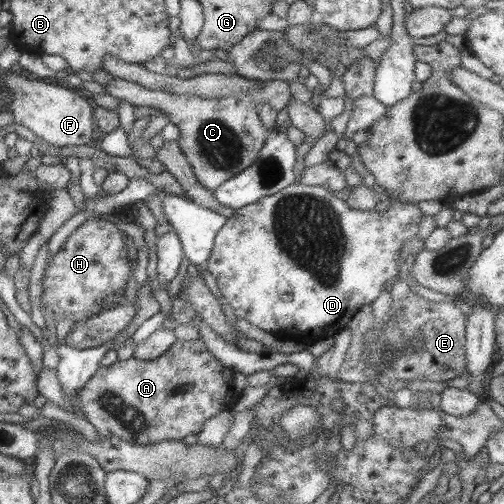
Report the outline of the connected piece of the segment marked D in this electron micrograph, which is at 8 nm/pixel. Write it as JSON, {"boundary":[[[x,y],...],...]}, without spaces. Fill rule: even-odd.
{"boundary":[[[304,181],[296,182],[271,194],[263,196],[253,204],[234,209],[233,214],[225,220],[225,224],[219,228],[209,252],[209,258],[205,262],[204,269],[213,275],[216,286],[221,292],[222,298],[233,309],[237,319],[247,320],[249,324],[257,326],[265,332],[271,332],[281,340],[293,340],[300,342],[305,347],[325,338],[331,338],[341,331],[349,323],[350,318],[365,304],[370,304],[377,298],[384,282],[393,279],[398,274],[396,260],[405,241],[416,241],[418,225],[423,218],[423,213],[415,203],[387,202],[386,210],[377,212],[376,209],[353,210],[344,200],[339,200],[332,193],[321,186],[311,186]]]}

